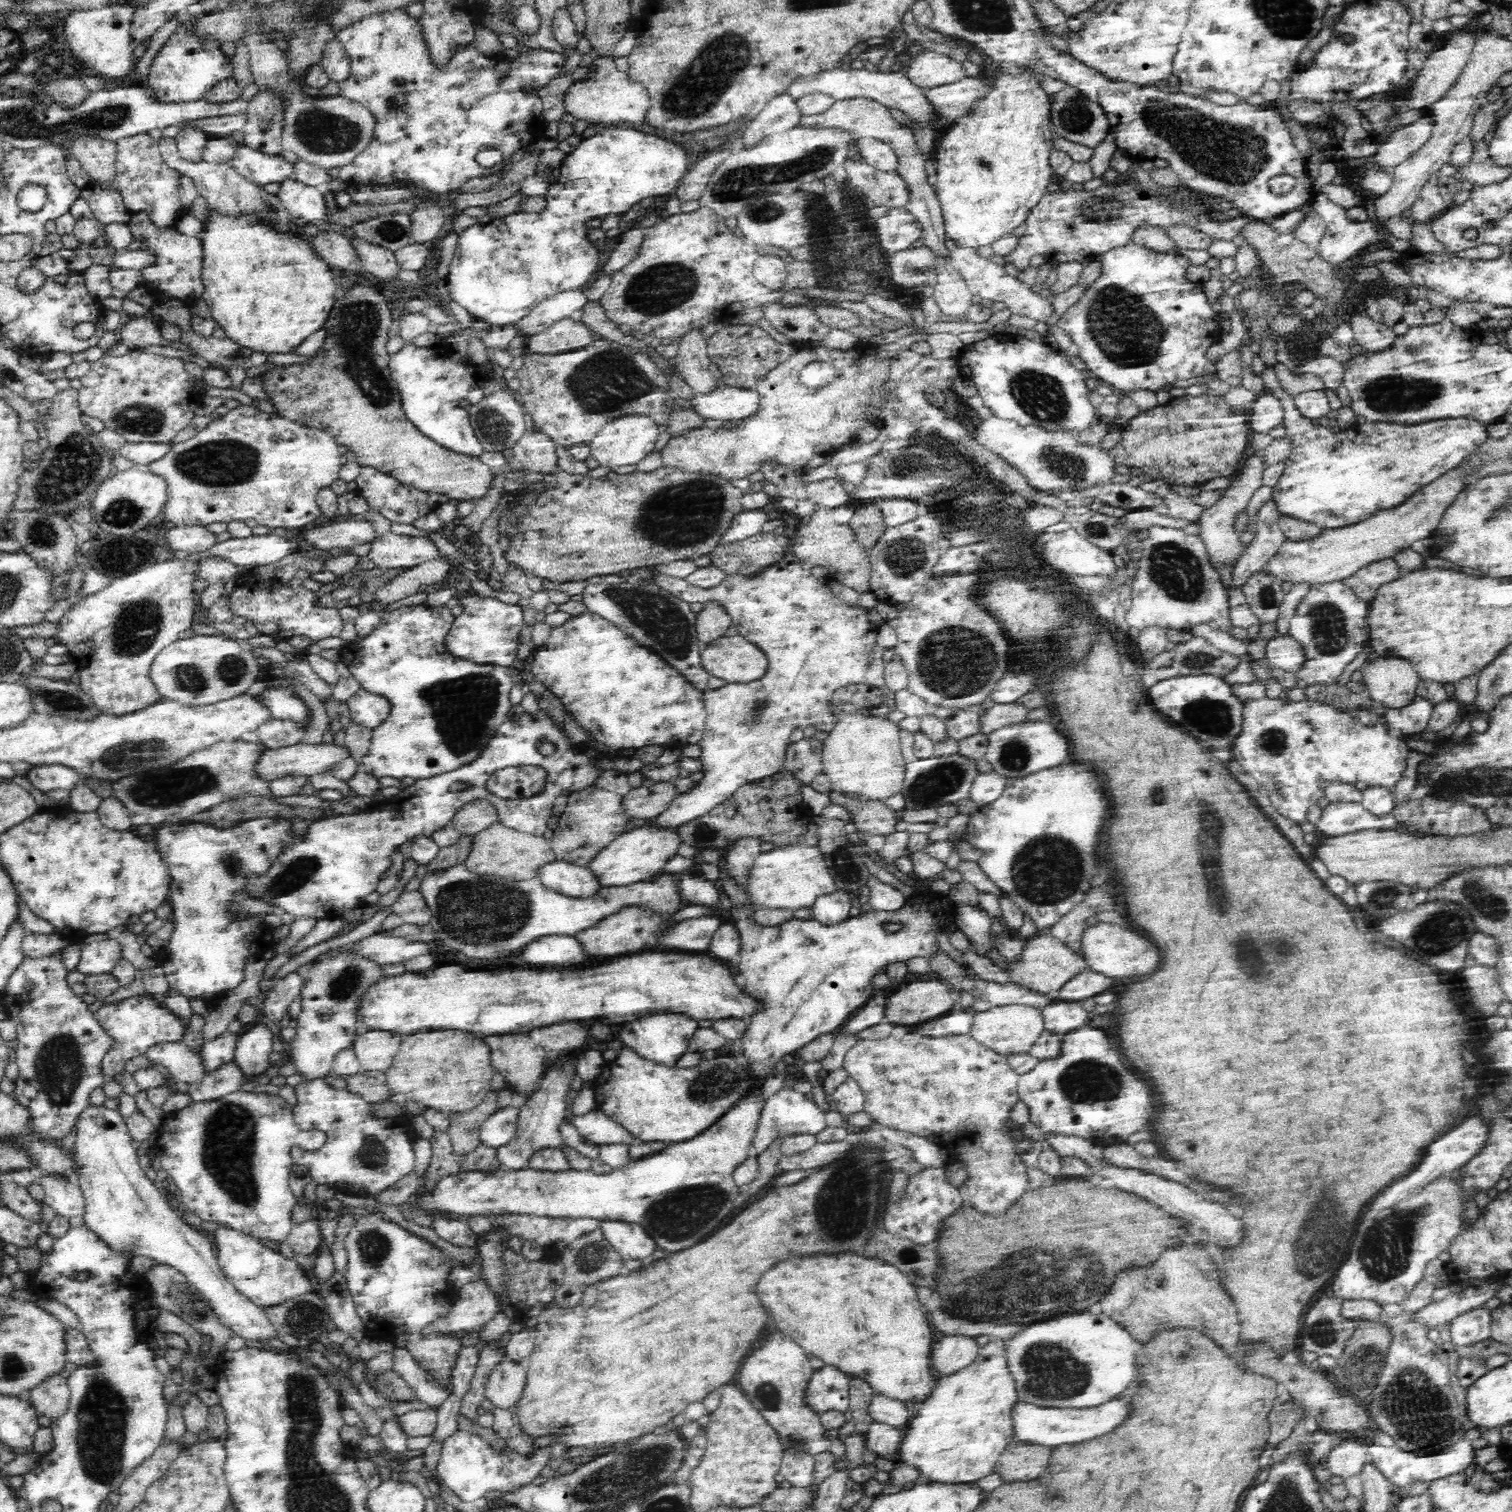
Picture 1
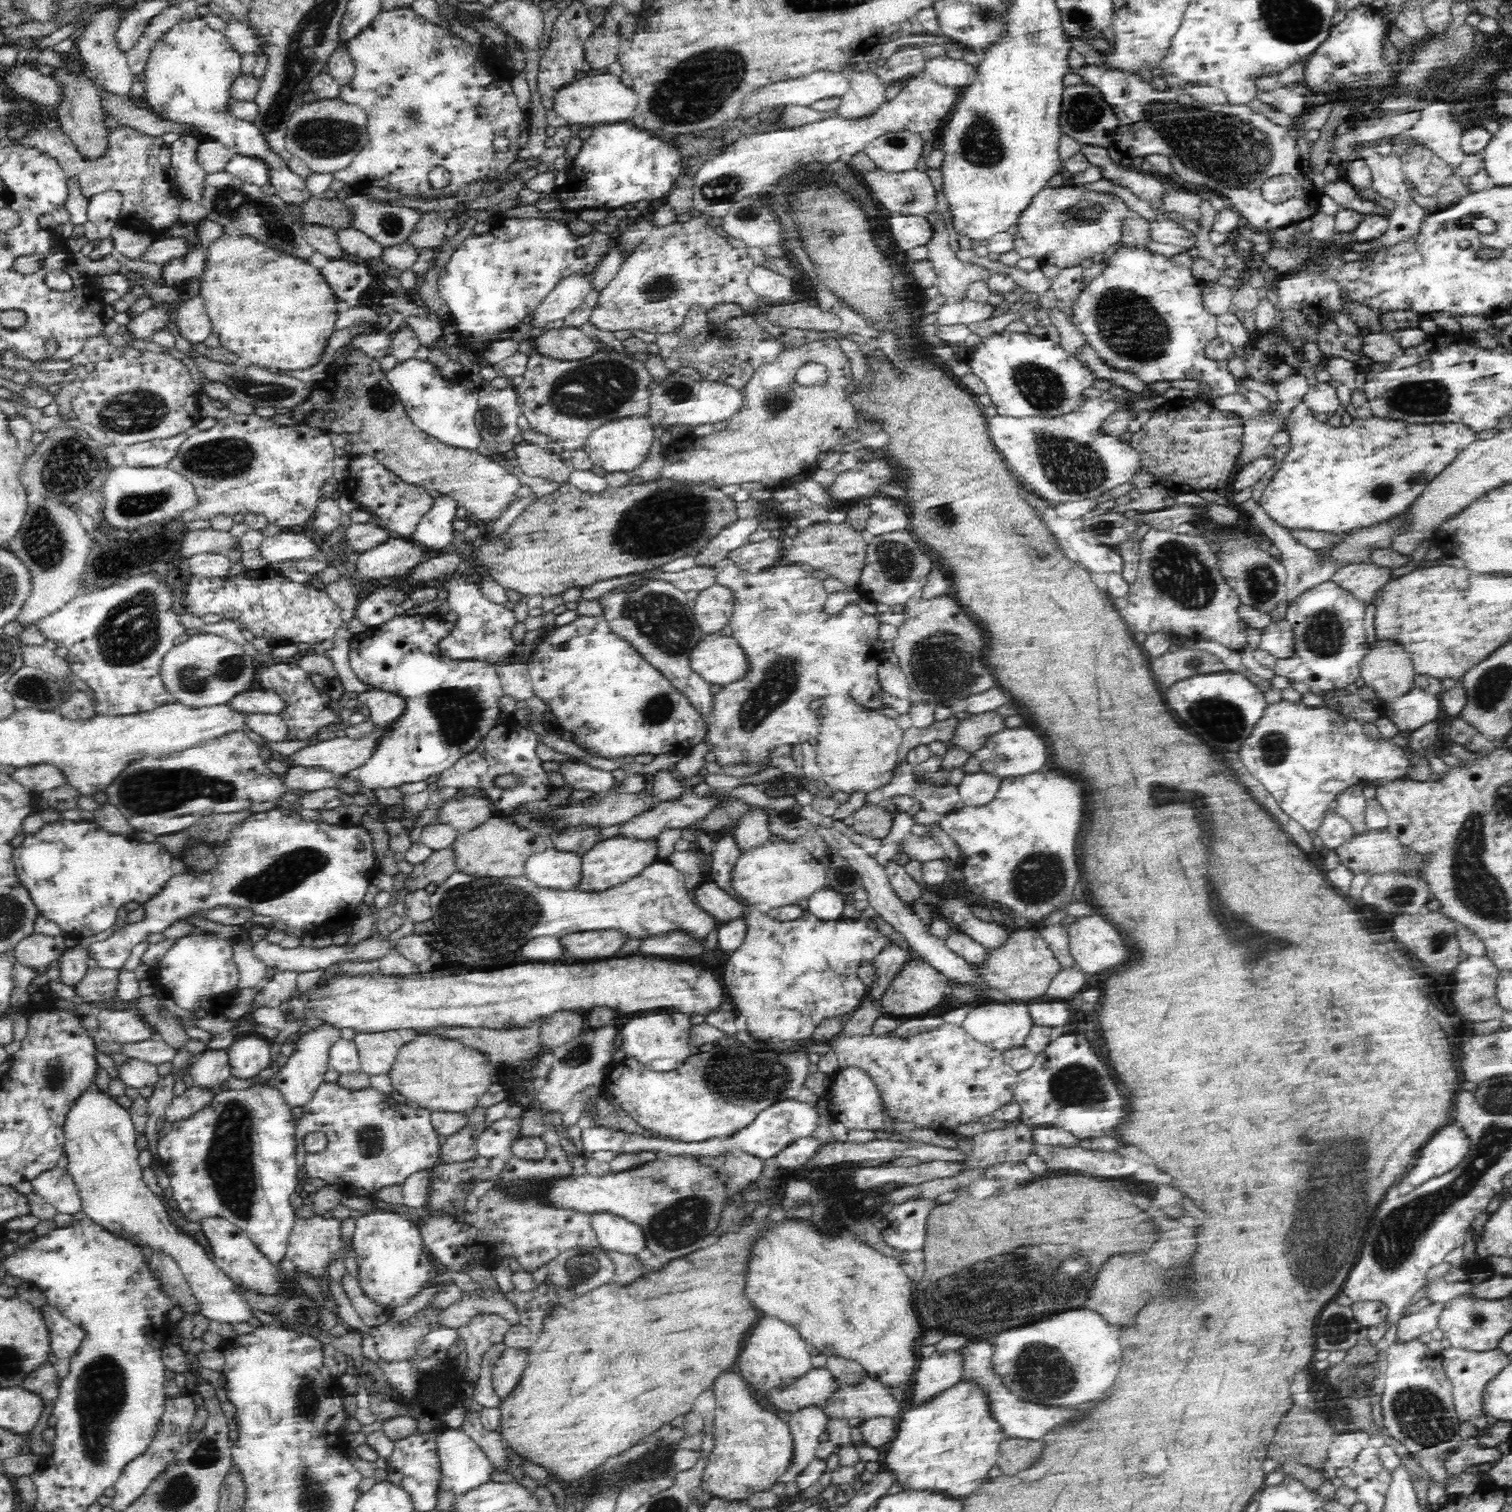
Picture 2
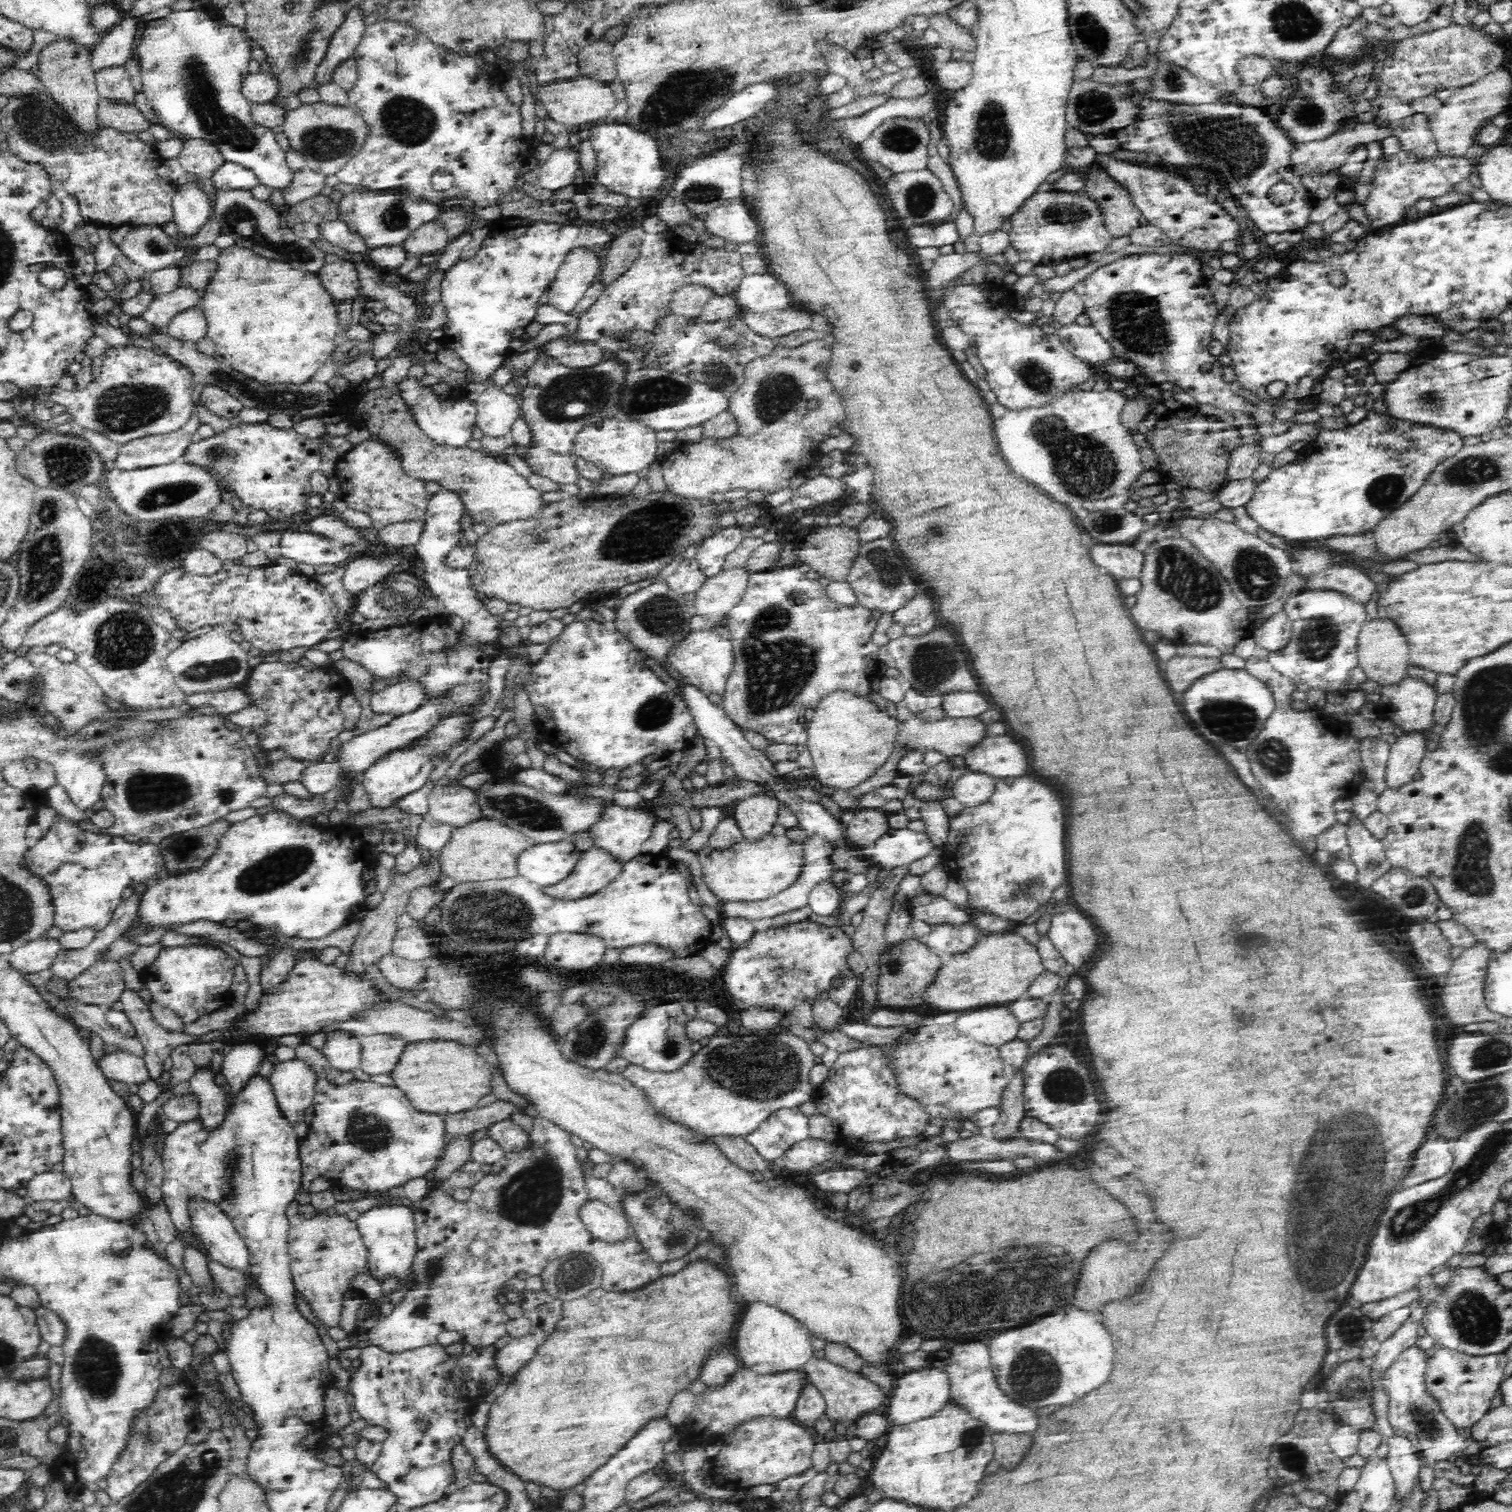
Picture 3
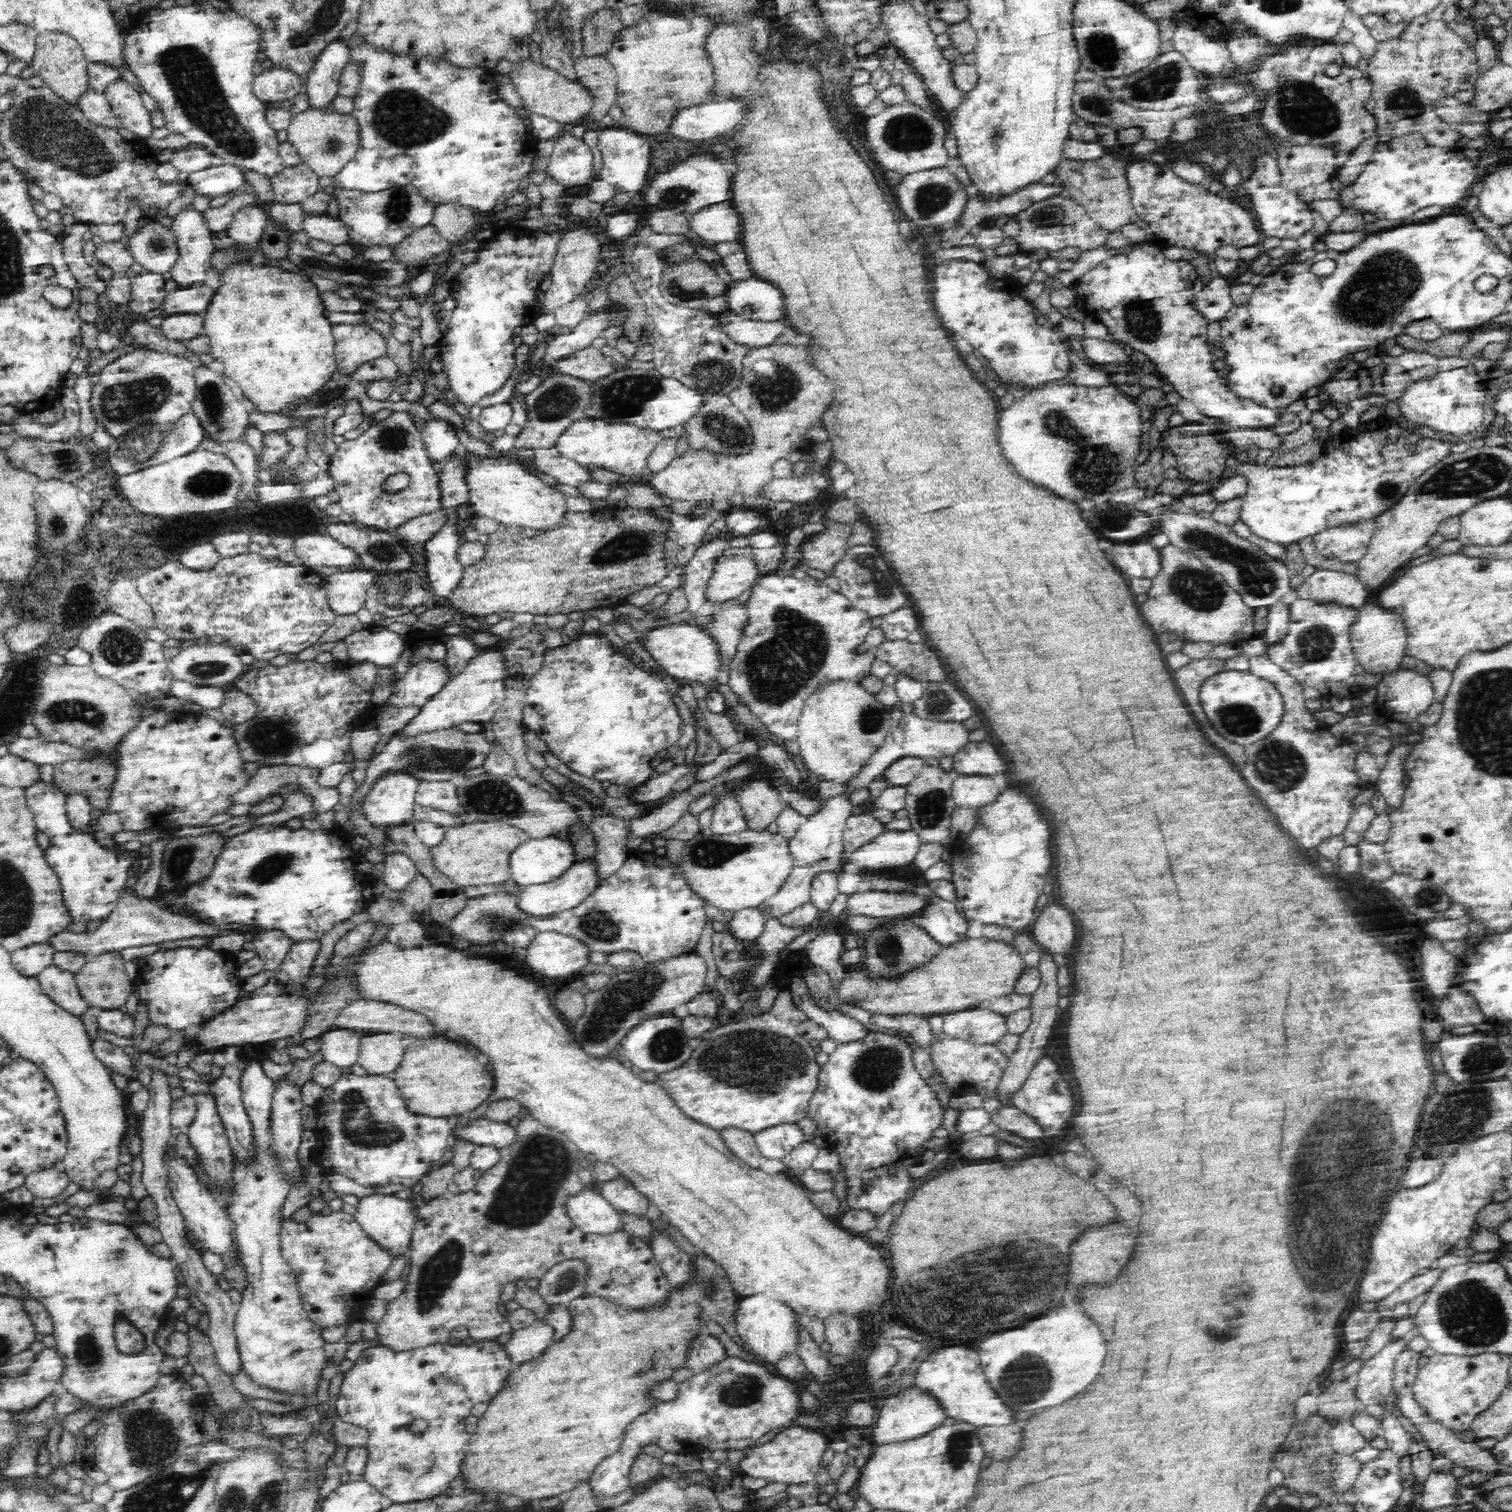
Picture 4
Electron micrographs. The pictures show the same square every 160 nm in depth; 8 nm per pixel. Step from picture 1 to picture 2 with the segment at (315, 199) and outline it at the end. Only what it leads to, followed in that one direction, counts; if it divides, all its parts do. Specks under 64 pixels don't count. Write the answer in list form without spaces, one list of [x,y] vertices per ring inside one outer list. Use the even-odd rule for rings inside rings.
[[[185,15],[151,49],[142,73],[145,106],[160,119],[189,127],[195,136],[224,144],[232,155],[261,160],[267,168],[268,183],[276,188],[275,194],[287,205],[300,206],[311,197],[305,178],[292,172],[286,160],[272,151],[261,129],[230,111],[234,101],[230,88],[241,75],[240,53],[232,48],[225,33],[210,28],[198,15]]]

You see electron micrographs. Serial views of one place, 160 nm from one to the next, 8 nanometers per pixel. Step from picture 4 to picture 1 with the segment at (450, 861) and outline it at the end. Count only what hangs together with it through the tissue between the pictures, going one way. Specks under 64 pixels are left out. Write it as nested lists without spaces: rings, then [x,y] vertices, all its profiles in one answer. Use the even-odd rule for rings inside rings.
[[[499,821],[472,836],[471,845],[463,865],[474,874],[496,875],[505,879],[530,880],[535,870],[545,862],[555,859],[550,841],[543,836],[533,836],[507,828]]]

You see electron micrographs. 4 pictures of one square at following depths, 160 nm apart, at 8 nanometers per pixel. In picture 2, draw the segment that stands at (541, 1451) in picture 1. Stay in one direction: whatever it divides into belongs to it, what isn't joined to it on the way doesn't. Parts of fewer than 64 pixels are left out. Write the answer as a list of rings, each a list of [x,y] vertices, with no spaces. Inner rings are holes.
[[[462,1428],[448,1429],[438,1436],[442,1469],[441,1486],[456,1496],[490,1481],[494,1471],[482,1448]]]

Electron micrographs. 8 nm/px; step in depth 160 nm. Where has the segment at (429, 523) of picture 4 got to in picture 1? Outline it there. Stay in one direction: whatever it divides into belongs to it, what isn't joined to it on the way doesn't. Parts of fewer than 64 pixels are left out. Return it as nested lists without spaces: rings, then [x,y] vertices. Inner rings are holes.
[[[337,519],[324,526],[316,526],[303,532],[304,540],[315,550],[324,553],[331,548],[350,548],[358,544],[370,544],[376,540],[374,526],[368,520]]]

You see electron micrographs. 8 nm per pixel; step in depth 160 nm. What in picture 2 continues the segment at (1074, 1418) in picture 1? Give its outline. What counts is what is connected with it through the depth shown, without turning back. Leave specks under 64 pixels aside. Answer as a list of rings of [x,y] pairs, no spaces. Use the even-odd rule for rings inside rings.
[[[972,1340],[959,1348],[962,1361],[961,1381],[966,1384],[975,1384],[985,1395],[991,1417],[999,1424],[1001,1431],[1006,1437],[1013,1439],[1040,1438],[1044,1436],[1050,1428],[1054,1428],[1060,1422],[1066,1422],[1070,1418],[1078,1418],[1080,1412],[1072,1408],[1044,1406],[1020,1400],[1012,1394],[1003,1383],[1003,1378],[994,1370],[993,1354],[995,1346],[993,1343]]]

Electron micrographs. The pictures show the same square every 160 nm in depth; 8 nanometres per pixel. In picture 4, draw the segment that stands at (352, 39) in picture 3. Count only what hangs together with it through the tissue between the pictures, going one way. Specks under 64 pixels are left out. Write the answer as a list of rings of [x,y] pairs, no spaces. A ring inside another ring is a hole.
[[[339,38],[328,44],[320,53],[318,60],[314,63],[312,70],[305,78],[305,93],[308,94],[309,108],[319,110],[320,112],[332,111],[332,104],[335,98],[339,95],[339,78],[344,70],[344,67],[351,62],[351,48],[347,41],[340,42]]]

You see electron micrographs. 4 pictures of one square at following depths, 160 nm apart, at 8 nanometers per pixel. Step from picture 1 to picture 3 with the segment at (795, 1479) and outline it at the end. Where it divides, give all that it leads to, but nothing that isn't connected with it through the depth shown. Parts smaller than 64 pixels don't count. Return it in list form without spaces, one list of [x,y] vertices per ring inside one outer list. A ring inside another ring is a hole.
[[[810,1381],[804,1383],[793,1412],[796,1422],[814,1432],[815,1422],[825,1412],[825,1408],[826,1403],[820,1389]]]

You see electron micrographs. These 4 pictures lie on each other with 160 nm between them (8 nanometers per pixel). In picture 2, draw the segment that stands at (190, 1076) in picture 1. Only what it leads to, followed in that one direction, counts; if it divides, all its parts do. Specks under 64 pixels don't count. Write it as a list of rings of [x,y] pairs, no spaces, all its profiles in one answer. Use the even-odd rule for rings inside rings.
[[[146,1039],[133,1043],[121,1044],[119,1053],[148,1062],[150,1064],[159,1065],[163,1062],[172,1062],[177,1051],[170,1048],[164,1039]]]

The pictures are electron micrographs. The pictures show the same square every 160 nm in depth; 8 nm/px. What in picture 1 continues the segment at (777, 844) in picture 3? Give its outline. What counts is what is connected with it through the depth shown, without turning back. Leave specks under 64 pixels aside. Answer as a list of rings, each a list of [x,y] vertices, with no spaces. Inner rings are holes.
[[[788,843],[760,852],[749,868],[745,888],[753,903],[764,908],[787,908],[793,911],[811,907],[817,896],[830,894],[837,889],[821,850],[800,843]]]

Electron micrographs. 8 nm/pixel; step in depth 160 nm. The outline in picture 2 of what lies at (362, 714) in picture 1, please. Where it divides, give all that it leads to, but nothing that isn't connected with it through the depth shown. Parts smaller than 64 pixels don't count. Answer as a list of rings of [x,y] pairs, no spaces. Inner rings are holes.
[[[372,689],[358,694],[360,707],[376,727],[384,727],[394,722],[404,714],[407,707],[406,697],[385,690]]]

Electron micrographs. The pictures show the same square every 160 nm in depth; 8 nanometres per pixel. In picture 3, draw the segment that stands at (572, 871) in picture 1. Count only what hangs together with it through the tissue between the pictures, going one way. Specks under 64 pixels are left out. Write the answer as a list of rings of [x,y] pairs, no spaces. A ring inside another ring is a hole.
[[[571,840],[534,844],[517,856],[517,874],[540,887],[564,880],[581,857]]]

